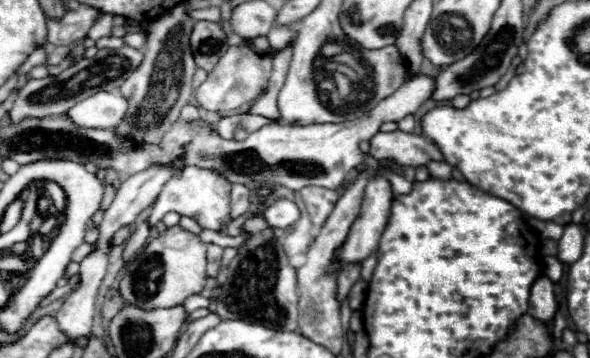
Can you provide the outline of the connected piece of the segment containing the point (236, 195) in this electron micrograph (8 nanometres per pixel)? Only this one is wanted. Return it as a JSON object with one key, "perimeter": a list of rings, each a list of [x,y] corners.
{"perimeter":[[[232,185],[230,195],[230,219],[244,215],[250,209],[250,189],[244,185]]]}

